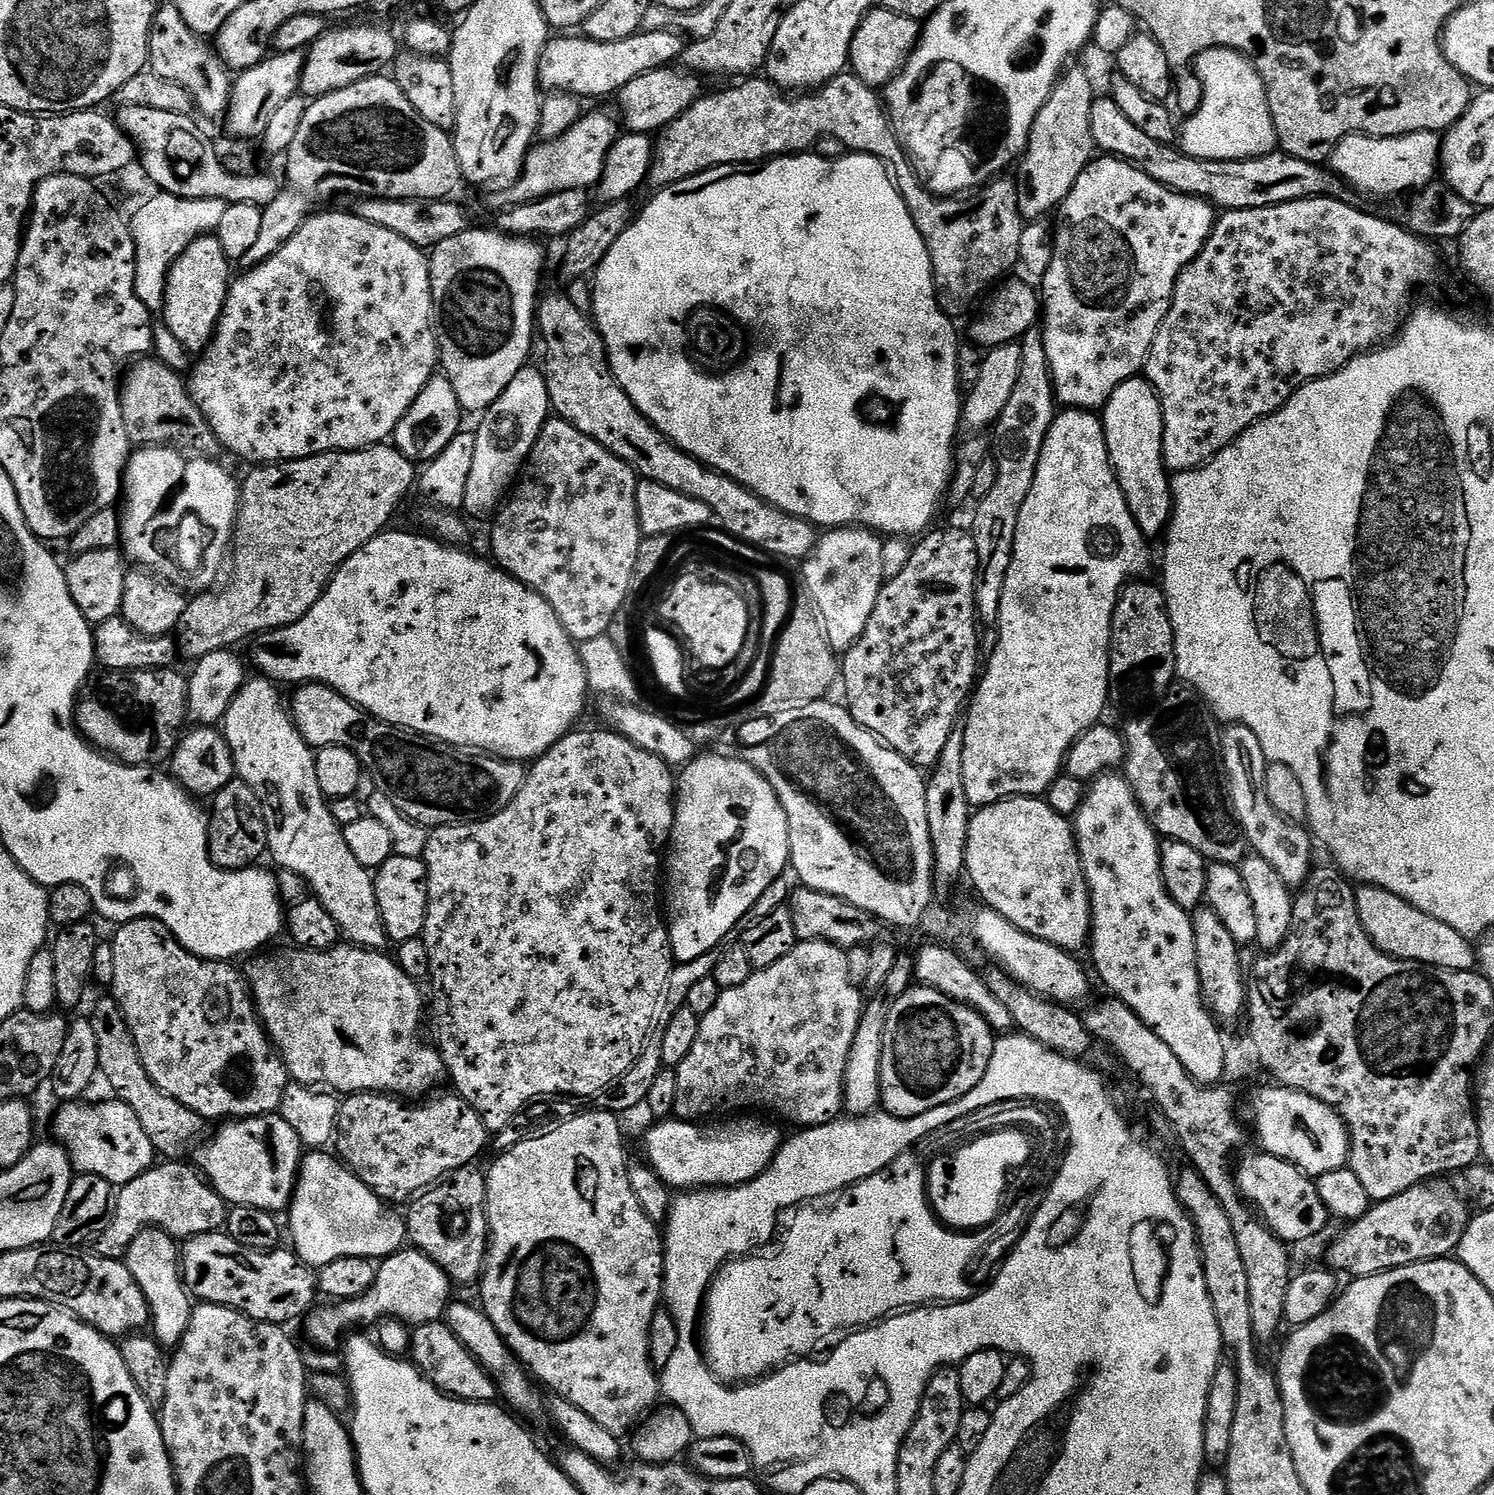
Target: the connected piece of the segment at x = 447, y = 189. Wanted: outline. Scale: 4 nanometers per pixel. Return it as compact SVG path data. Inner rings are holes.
M391 75L371 76L346 90L315 97L286 153L288 184L263 209L256 245L238 262L247 270L266 262L331 196L378 200L443 200L462 184L453 137L430 126L406 102Z

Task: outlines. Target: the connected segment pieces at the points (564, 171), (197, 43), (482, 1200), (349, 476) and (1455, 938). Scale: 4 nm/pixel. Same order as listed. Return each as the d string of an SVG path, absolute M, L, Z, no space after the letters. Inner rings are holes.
M585 111L572 128L556 139L537 143L529 148L520 177L505 192L494 192L487 197L492 210L511 208L513 204L529 204L566 190L595 189L599 185L606 160L618 135L618 120L608 112Z
M171 2L161 3L156 11L148 47L148 68L162 78L170 78L170 82L178 82L178 86L190 94L197 113L200 111L204 116L220 117L227 113L234 83L229 68L221 62L215 47L207 39L186 26L182 14L178 14L178 6Z
M468 1164L465 1168L454 1170L439 1184L428 1189L427 1192L415 1197L407 1205L406 1223L408 1226L408 1240L411 1247L430 1257L448 1275L451 1283L472 1284L479 1281L484 1270L484 1258L488 1254L488 1178L485 1169L476 1164Z
M388 442L373 444L370 448L360 448L356 452L323 452L317 456L307 456L301 460L281 460L279 464L253 467L251 471L252 473L240 484L240 507L236 513L236 527L232 529L232 543L230 545L232 581L229 582L228 588L217 587L215 590L193 595L188 600L188 609L182 614L174 633L175 639L178 641L179 655L183 659L185 656L188 662L198 661L206 654L235 649L240 646L236 644L242 643L243 640L249 639L248 641L251 641L253 638L263 636L265 632L276 632L280 628L298 622L306 614L310 614L314 602L318 602L318 598L322 598L322 594L328 588L328 583L336 577L336 571L355 552L362 550L362 546L366 546L366 542L370 542L375 536L379 536L391 525L388 523L391 522L392 515L399 510L400 503L407 498L408 491L411 488L413 491L418 480L417 465L407 460L395 446Z
M1359 885L1356 888L1356 905L1359 920L1368 937L1388 956L1404 961L1418 961L1424 966L1432 965L1438 969L1455 972L1471 972L1477 969L1478 952L1469 937L1424 914L1422 910L1418 910L1396 894L1382 890L1381 887Z

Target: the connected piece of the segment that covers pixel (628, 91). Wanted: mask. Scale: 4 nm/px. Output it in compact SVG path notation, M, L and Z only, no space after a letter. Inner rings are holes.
M669 66L650 70L646 74L638 74L634 82L630 82L618 94L620 108L624 111L622 124L628 132L642 132L645 134L659 134L670 122L674 122L702 95L700 89L701 77L697 73L685 70L680 66Z

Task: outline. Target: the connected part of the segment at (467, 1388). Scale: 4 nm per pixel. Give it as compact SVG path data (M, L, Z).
M446 1322L422 1324L411 1333L411 1363L432 1382L445 1396L454 1396L457 1400L471 1400L478 1404L495 1401L498 1389L492 1375L480 1364L480 1360L450 1330Z

